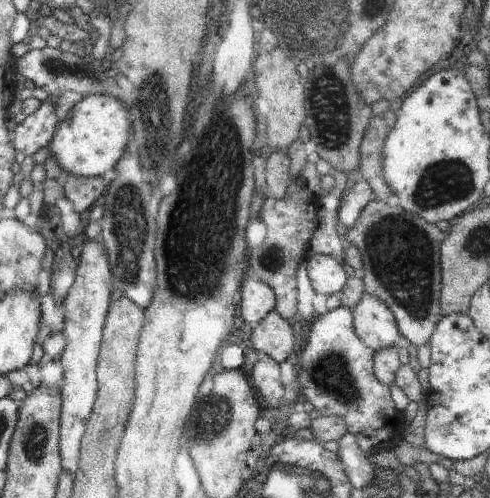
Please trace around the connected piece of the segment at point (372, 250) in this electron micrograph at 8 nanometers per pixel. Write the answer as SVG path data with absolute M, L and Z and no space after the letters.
M373 199L363 207L358 221L343 239L359 249L364 266L360 273L364 289L387 305L406 344L418 347L429 344L437 323L443 318L440 311L440 246L447 235L396 203L388 205Z

